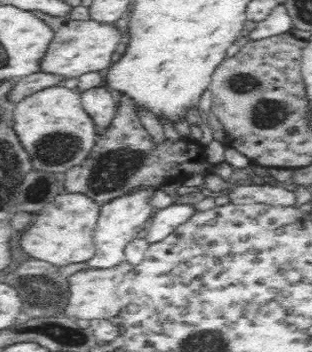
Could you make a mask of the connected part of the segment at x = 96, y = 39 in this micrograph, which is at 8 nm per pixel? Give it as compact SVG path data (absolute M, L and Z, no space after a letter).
M70 20L63 23L55 32L49 51L42 62L41 71L59 73L68 77L77 77L88 72L108 69L114 63L112 55L123 49L122 31L114 23L102 23L96 20Z

